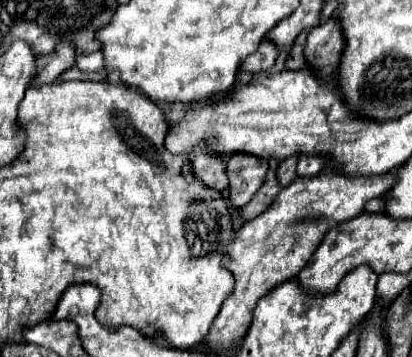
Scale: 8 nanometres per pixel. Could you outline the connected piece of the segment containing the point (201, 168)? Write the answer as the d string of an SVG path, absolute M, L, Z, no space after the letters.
M206 151L190 153L190 161L194 165L194 173L204 181L204 185L214 189L226 189L228 187L228 175L226 175L226 161L214 159L214 155L206 155Z

